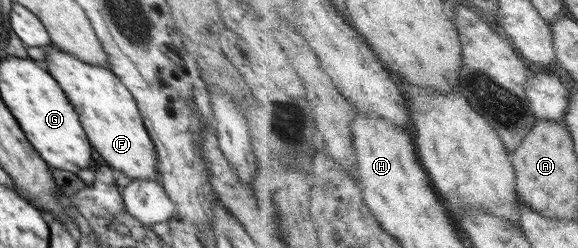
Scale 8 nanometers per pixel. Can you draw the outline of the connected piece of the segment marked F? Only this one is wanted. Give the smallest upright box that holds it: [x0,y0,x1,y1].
[47,51,159,181]

